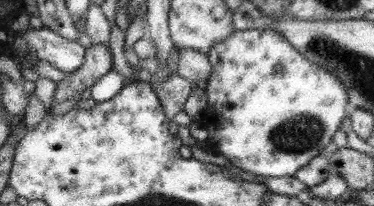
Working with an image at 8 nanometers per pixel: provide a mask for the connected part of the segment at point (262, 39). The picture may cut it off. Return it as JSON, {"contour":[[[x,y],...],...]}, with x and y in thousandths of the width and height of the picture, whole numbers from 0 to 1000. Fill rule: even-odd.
{"contour":[[[658,141],[626,146],[615,180],[604,194],[572,218],[561,252],[553,262],[570,320],[564,364],[553,379],[551,432],[545,432],[553,476],[553,519],[537,553],[535,597],[543,621],[553,631],[567,699],[583,718],[586,748],[602,757],[615,777],[618,796],[644,816],[658,835],[674,835],[690,854],[786,854],[799,816],[818,806],[842,757],[864,738],[866,718],[890,689],[890,660],[909,626],[912,592],[920,568],[936,544],[933,515],[933,447],[925,422],[912,403],[912,388],[893,369],[890,350],[877,350],[869,330],[818,291],[807,257],[794,252],[781,214],[773,214],[757,175],[727,141]],[[754,320],[759,350],[738,359],[733,330]]]}

